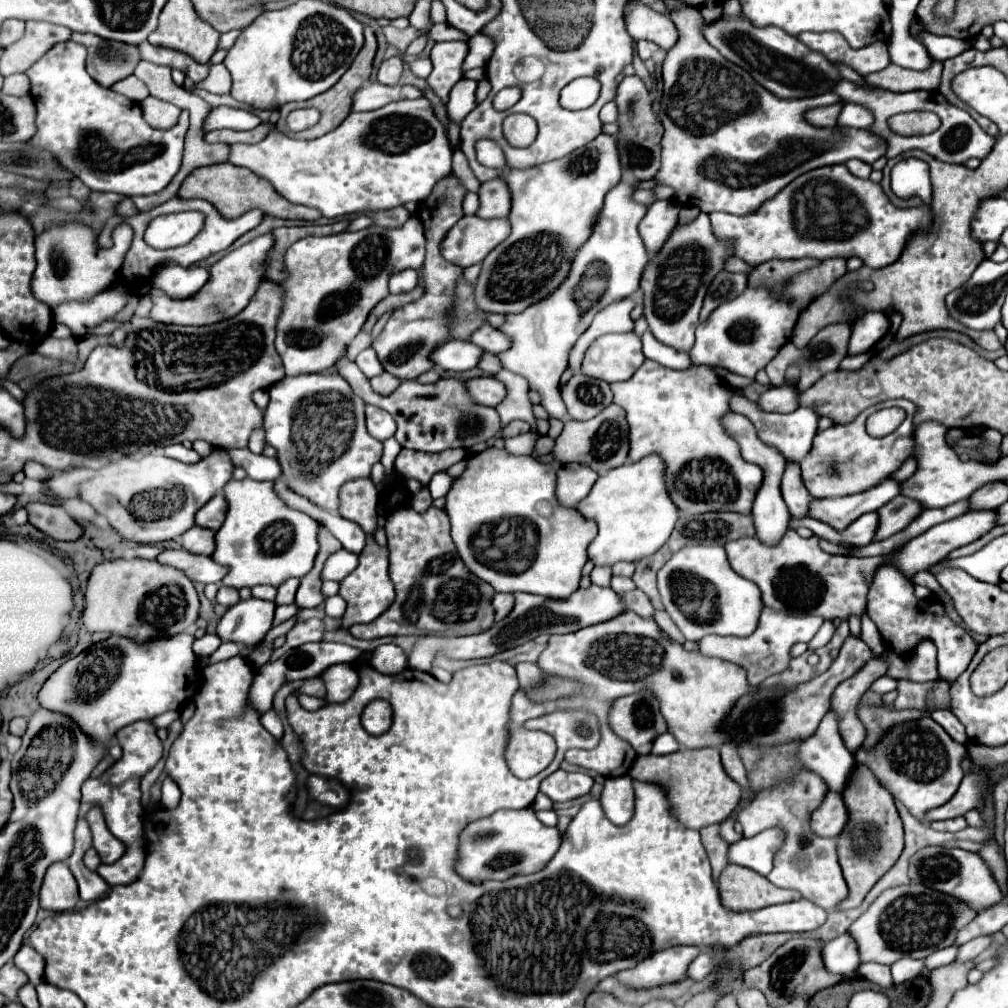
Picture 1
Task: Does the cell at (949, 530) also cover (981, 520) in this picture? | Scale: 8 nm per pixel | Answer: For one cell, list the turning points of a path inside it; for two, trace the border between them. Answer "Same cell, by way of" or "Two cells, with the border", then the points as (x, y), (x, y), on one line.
Same cell, by way of (967, 527)

